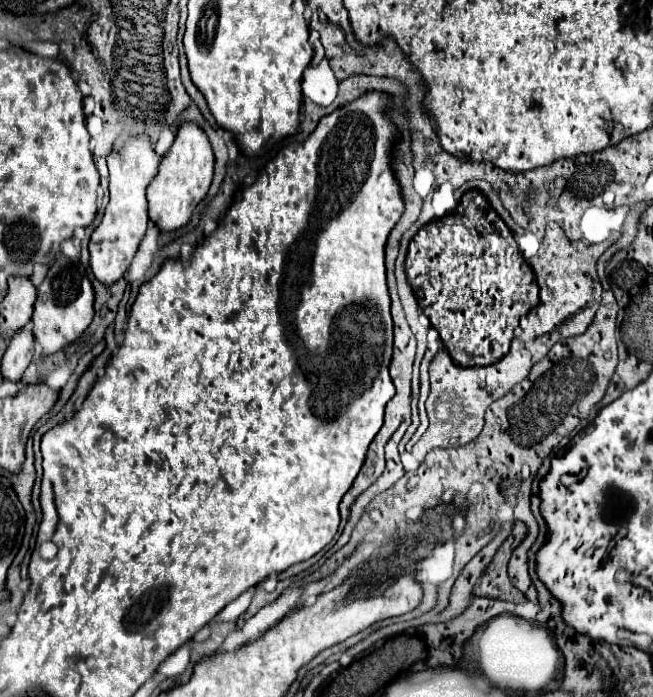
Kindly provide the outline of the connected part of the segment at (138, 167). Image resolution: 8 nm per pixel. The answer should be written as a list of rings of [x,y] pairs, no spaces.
[[[130,137],[120,155],[110,153],[108,169],[110,169],[110,201],[106,205],[102,223],[94,229],[90,237],[90,269],[94,277],[104,283],[116,283],[130,267],[134,253],[138,251],[140,241],[144,239],[148,227],[148,213],[146,213],[146,187],[158,173],[160,157],[154,151],[148,137]]]

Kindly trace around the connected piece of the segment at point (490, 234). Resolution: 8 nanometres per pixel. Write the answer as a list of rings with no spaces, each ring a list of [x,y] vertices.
[[[478,191],[464,193],[450,215],[424,225],[414,235],[404,269],[422,313],[440,333],[448,355],[460,367],[492,365],[500,361],[510,351],[510,341],[520,319],[538,303],[536,277],[520,255],[512,231]]]

